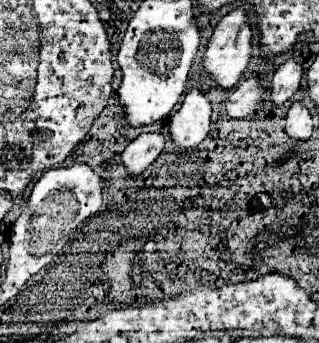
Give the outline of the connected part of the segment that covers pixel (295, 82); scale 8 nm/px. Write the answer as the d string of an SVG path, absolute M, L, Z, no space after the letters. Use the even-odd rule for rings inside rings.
M291 60L281 64L271 80L271 102L273 108L281 108L285 102L293 98L293 94L299 90L303 78L303 68L299 62Z

